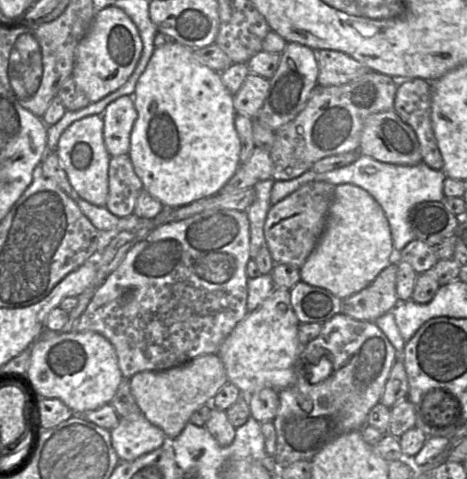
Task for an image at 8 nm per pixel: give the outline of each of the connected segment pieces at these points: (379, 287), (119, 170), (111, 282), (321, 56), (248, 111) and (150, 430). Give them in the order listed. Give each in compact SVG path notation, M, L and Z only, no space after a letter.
M398 261L386 267L360 292L342 300L341 313L355 320L375 322L398 304L396 278Z
M128 154L111 157L108 181L109 193L105 207L118 218L133 214L143 184Z
M230 209L208 210L181 221L160 225L153 231L150 231L144 239L136 243L127 252L119 266L96 290L92 300L75 325L73 332L92 331L103 335L115 349L118 357L118 366L124 379L130 379L136 373L143 371L167 370L201 355L218 354L223 341L248 314L248 277L246 267L250 260L249 247L250 223L246 211Z
M324 49L315 52L318 64L317 84L321 86L343 85L373 71L340 51Z
M250 72L233 96L236 113L255 119L264 104L268 90L269 80Z
M140 412L135 415L121 417L116 427L110 430L111 444L120 461L132 461L142 455L167 445L167 437L157 426L150 423Z

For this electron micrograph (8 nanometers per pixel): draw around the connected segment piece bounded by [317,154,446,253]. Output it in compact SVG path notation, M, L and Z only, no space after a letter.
M362 154L350 165L317 174L317 181L327 182L335 186L349 183L361 187L379 203L389 222L395 253L400 253L408 243L416 239L410 227L410 210L421 202L444 203L446 198L443 192L445 179L446 175L442 170L434 170L423 162L414 166L396 165L380 162Z

